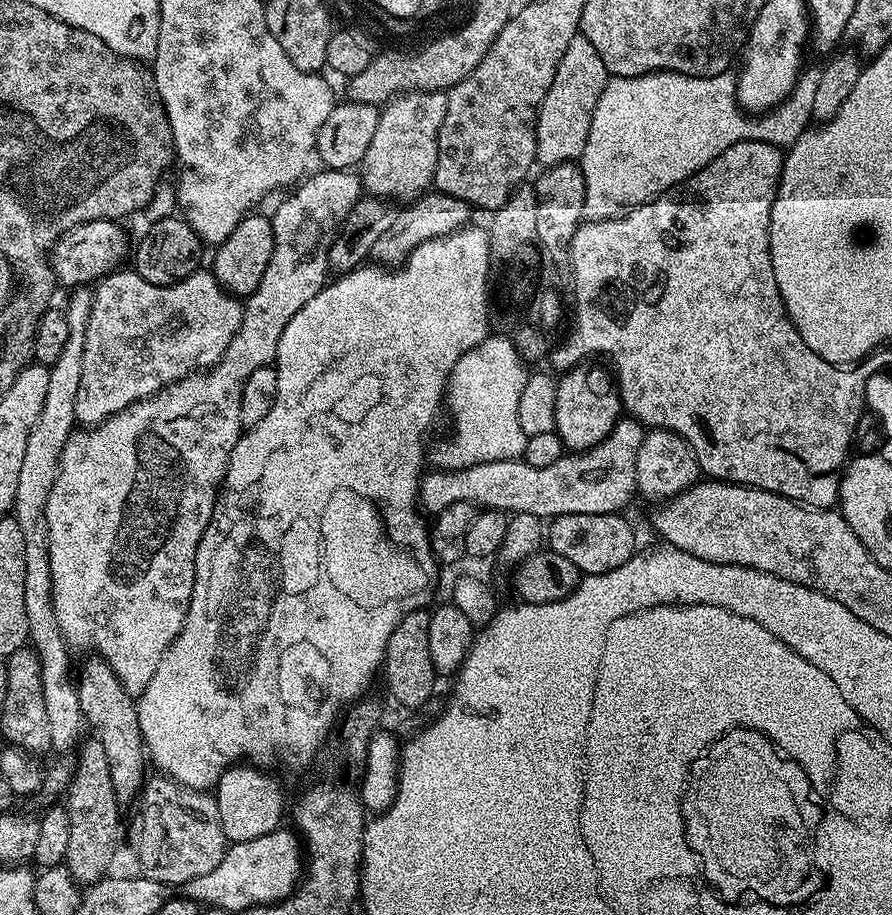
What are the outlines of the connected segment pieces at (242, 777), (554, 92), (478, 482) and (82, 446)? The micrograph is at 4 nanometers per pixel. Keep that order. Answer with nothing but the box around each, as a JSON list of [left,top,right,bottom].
[[214,762,286,842],[536,35,610,165],[418,418,645,518],[46,170,362,698]]

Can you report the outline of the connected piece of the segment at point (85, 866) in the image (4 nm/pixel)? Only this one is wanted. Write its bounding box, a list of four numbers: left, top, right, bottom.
[63,738,122,886]

